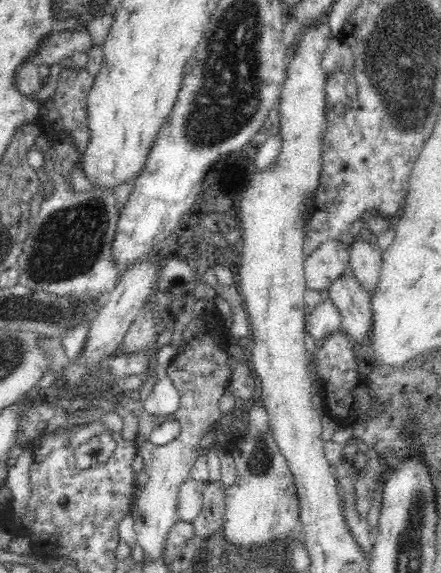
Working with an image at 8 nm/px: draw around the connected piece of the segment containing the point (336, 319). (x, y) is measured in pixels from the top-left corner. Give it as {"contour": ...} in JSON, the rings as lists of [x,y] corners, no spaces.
{"contour":[[[324,299],[311,309],[308,319],[305,320],[305,331],[319,344],[327,336],[334,334],[341,328],[342,315],[333,306],[332,300]]]}

